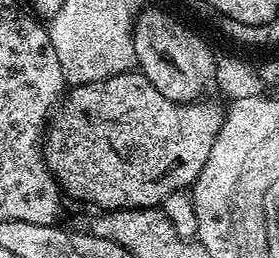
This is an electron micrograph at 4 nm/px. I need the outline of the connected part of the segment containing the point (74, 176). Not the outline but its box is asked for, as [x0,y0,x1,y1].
[42,73,226,211]

